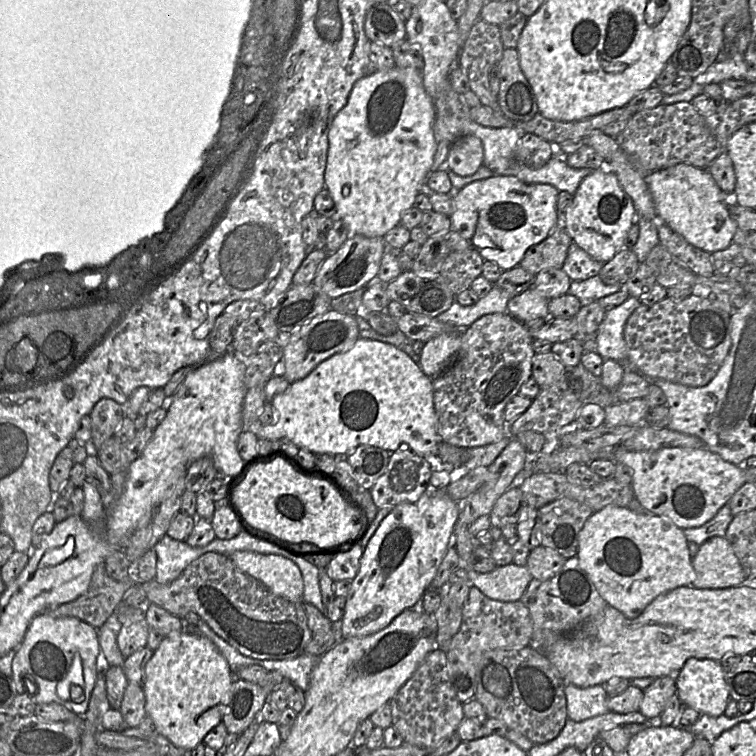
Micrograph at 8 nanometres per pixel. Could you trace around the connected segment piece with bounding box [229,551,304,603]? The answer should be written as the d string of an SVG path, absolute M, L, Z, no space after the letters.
M236 551L229 557L239 570L254 577L275 594L292 602L304 603L302 574L290 559L252 551Z

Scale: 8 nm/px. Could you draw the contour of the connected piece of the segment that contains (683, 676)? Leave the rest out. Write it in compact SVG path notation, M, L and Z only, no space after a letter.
M689 658L674 674L674 679L684 707L691 707L701 715L724 713L730 695L720 662Z

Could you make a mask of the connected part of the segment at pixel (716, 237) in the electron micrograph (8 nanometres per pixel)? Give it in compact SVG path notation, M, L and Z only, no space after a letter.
M682 163L647 173L644 178L655 204L657 219L693 246L714 253L726 249L741 235L728 211L729 196L720 190L707 169Z

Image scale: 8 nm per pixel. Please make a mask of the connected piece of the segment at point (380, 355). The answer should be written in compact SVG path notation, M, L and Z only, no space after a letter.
M359 338L346 352L335 354L318 364L305 378L291 383L271 401L277 412L277 421L261 425L257 420L250 426L258 439L289 438L299 448L313 453L348 455L359 445L375 446L390 452L409 449L421 456L437 456L441 441L437 433L437 414L434 409L432 379L424 374L400 348L373 340Z

